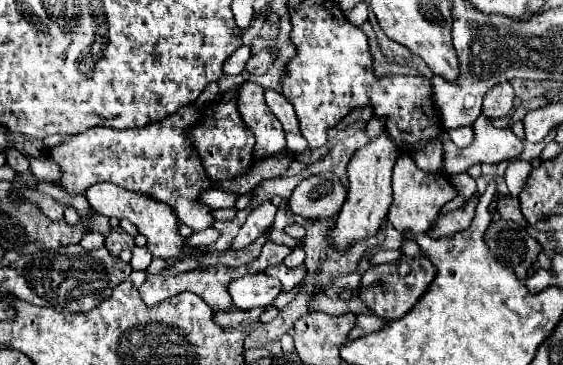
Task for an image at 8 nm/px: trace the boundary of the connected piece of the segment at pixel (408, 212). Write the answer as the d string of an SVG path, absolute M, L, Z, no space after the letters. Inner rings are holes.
M401 154L393 166L393 204L389 208L387 220L399 232L405 232L407 228L413 230L415 234L427 232L433 226L435 218L439 216L441 208L455 196L457 196L457 190L451 184L451 180L447 178L447 174L443 174L443 172L433 174L433 172L419 170L411 156L407 158L407 154Z

